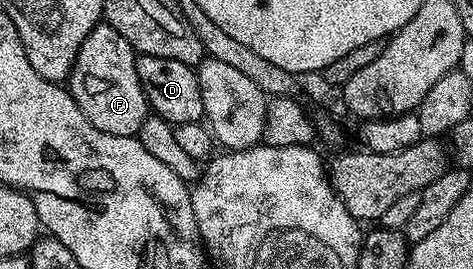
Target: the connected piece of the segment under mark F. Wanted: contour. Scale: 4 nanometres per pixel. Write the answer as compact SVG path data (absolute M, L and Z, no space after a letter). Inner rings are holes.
M106 22L96 24L78 50L66 87L74 102L78 102L82 114L86 114L86 118L90 118L90 122L106 134L136 136L142 122L150 115L142 82L138 82L137 55L130 42L126 42L126 38L122 38L122 34Z

